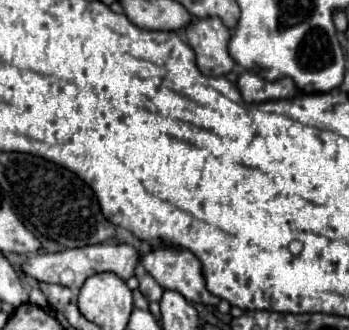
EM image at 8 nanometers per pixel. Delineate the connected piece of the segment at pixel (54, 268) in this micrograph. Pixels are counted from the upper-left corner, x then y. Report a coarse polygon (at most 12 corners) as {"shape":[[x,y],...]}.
{"shape":[[130,244],[42,252],[20,270],[46,284],[80,290],[96,272],[134,274]]}

